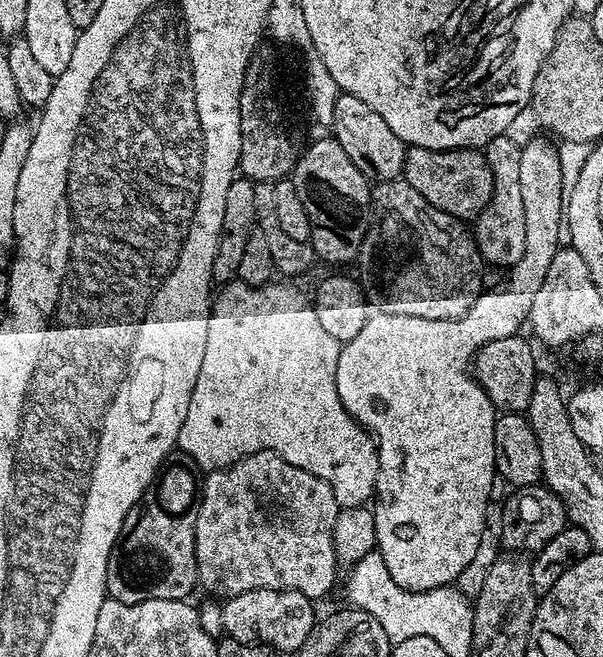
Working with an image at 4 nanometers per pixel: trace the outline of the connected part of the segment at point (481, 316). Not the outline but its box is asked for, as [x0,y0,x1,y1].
[336,138,566,592]

